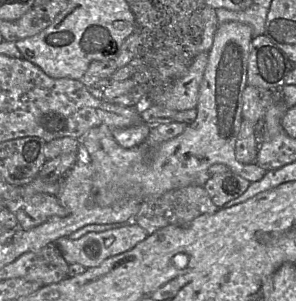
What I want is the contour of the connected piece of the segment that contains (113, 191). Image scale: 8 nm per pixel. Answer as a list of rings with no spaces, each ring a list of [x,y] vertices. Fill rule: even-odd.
[[[229,21],[218,25],[199,88],[196,119],[187,125],[180,135],[161,143],[157,147],[149,147],[143,141],[136,147],[123,148],[115,141],[112,129],[107,125],[101,124],[87,131],[81,139],[81,144],[89,154],[89,161],[94,170],[94,204],[100,207],[108,207],[118,200],[128,197],[137,197],[144,201],[173,189],[189,185],[204,185],[210,178],[207,169],[215,163],[225,164],[231,172],[250,182],[259,181],[265,175],[267,171],[256,162],[243,164],[235,157],[235,143],[243,120],[242,95],[247,86],[247,64],[252,39],[252,29],[247,24]]]

